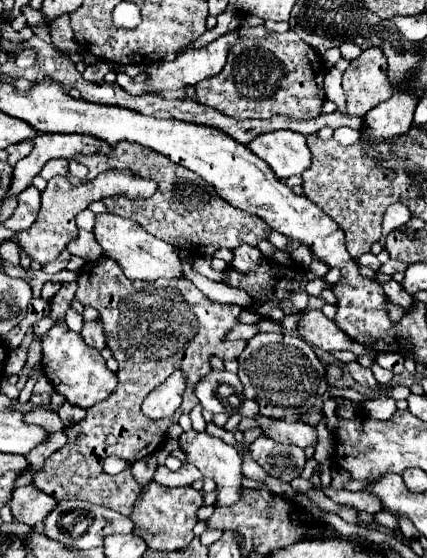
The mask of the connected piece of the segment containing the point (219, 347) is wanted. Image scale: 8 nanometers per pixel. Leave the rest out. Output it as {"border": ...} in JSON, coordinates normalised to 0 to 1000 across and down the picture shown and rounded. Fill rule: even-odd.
{"border":[[[241,459],[204,470],[185,487],[180,505],[180,534],[190,545],[218,548],[237,566],[251,620],[260,624],[265,642],[279,649],[279,688],[251,717],[213,728],[190,756],[171,760],[171,767],[152,767],[157,796],[105,824],[101,839],[77,849],[73,864],[129,896],[204,896],[302,925],[307,907],[330,882],[330,871],[307,849],[307,835],[321,824],[363,814],[391,785],[391,767],[410,760],[424,742],[447,738],[466,724],[452,695],[457,685],[466,685],[485,663],[494,663],[494,634],[508,634],[518,645],[550,645],[564,634],[578,613],[527,613],[522,602],[541,584],[555,581],[555,566],[569,552],[494,541],[438,498],[377,498],[358,505],[302,502],[269,466]],[[410,663],[424,663],[438,674],[419,735],[400,749],[344,749],[330,738],[330,720]],[[255,778],[274,785],[274,799],[265,803],[246,799],[246,785]],[[260,814],[274,814],[297,828],[297,842],[279,846],[274,853],[241,846],[241,824]]]}

